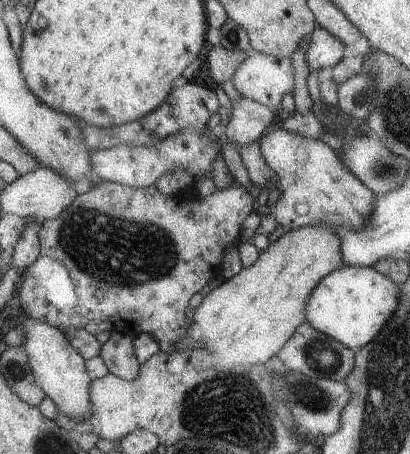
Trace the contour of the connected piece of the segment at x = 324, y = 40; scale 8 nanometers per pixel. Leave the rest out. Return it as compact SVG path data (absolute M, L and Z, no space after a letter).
M316 27L305 50L305 63L311 70L320 70L324 67L333 67L344 52L344 44L331 31L324 27Z

